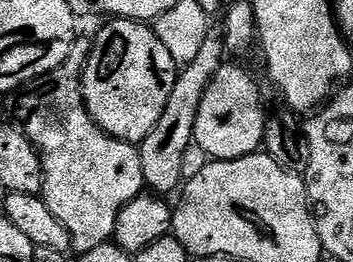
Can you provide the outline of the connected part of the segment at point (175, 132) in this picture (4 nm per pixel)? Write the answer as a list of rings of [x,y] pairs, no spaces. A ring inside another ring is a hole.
[[[211,32],[207,40],[203,40],[203,48],[199,48],[195,60],[180,67],[175,88],[171,88],[171,96],[167,96],[167,108],[163,108],[163,116],[159,116],[159,124],[155,124],[155,128],[151,128],[149,135],[139,143],[145,185],[150,191],[169,196],[173,189],[176,191],[182,185],[183,156],[187,148],[194,145],[195,116],[199,116],[199,104],[203,104],[207,88],[226,58],[224,37],[220,33]]]

